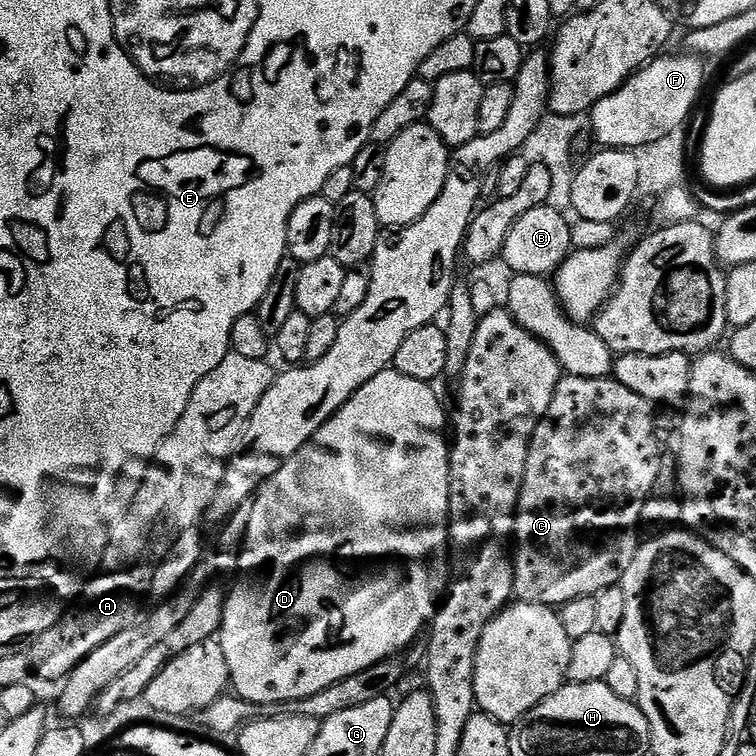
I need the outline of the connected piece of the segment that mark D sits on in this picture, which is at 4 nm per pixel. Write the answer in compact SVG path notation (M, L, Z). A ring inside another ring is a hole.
M389 370L380 372L374 378L370 378L370 382L366 382L366 386L362 386L356 391L345 404L330 417L324 425L316 431L310 443L302 450L298 450L298 454L294 454L282 466L282 470L278 470L278 474L274 474L271 480L260 487L259 492L254 497L254 514L250 514L250 526L244 535L244 547L240 550L240 567L238 575L235 577L236 585L233 586L232 592L227 593L224 602L224 621L220 627L219 641L222 646L222 651L226 654L226 666L230 666L230 681L231 687L234 689L235 695L241 700L247 700L250 704L284 704L287 700L301 700L302 698L310 698L310 694L318 694L318 690L326 690L330 686L334 686L334 682L342 682L342 678L350 678L350 674L358 674L362 670L366 670L370 666L374 666L378 662L382 662L386 658L396 656L404 649L412 647L421 639L422 633L431 625L432 620L436 617L436 609L440 607L447 591L448 581L450 579L450 541L448 539L448 515L450 514L450 462L448 454L450 451L449 441L440 431L445 431L446 420L444 424L444 408L440 405L440 400L436 397L436 392L431 383L427 380L419 380L418 378L406 378L406 374Z

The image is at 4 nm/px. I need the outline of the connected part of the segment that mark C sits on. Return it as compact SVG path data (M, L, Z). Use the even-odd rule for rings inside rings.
M561 375L554 390L554 398L550 398L550 406L530 438L530 448L526 454L526 474L522 478L522 490L516 507L516 521L512 531L514 537L514 551L511 553L514 574L512 594L519 603L559 606L574 598L596 597L602 590L617 587L624 579L624 572L630 566L630 562L634 562L634 554L642 543L642 535L640 536L639 532L642 528L640 522L642 506L646 506L646 502L652 496L654 482L658 482L662 449L660 440L656 437L656 416L652 411L654 411L652 401L642 398L642 394L634 394L634 390L622 386L614 378Z

